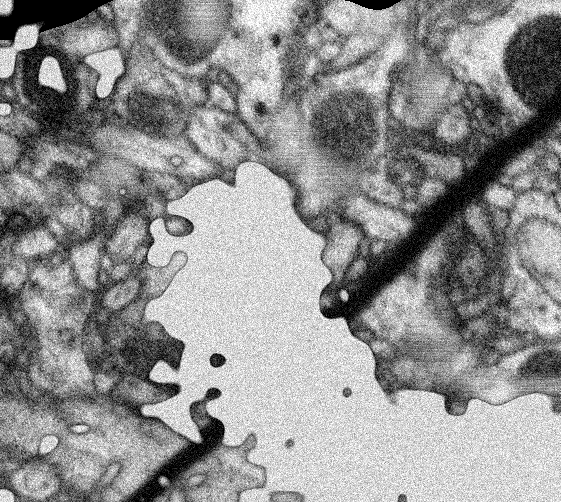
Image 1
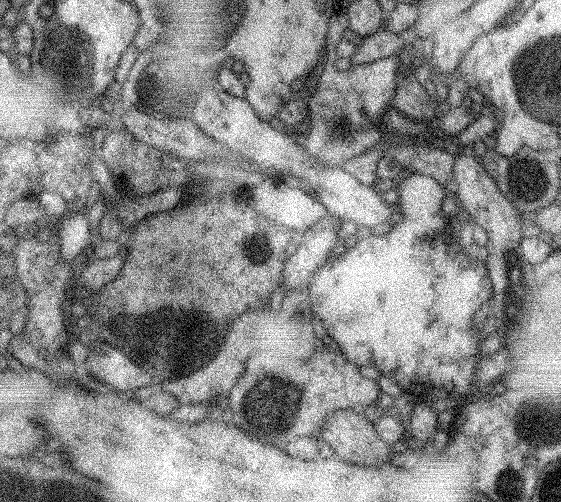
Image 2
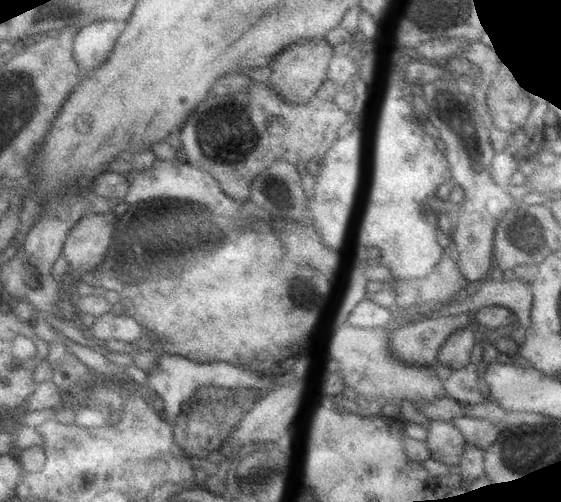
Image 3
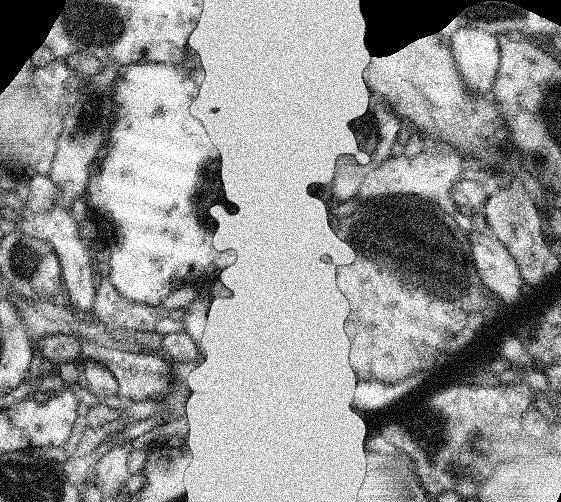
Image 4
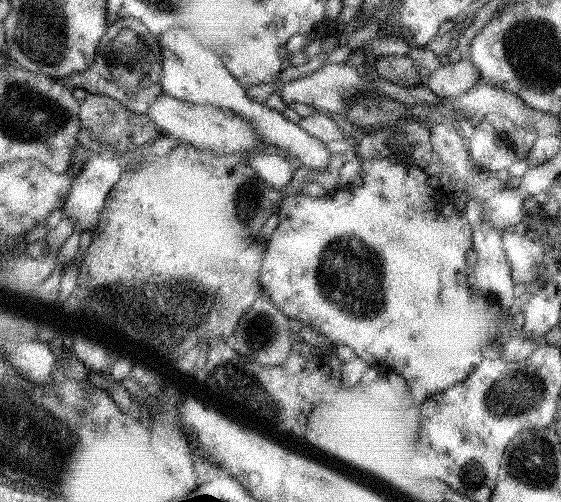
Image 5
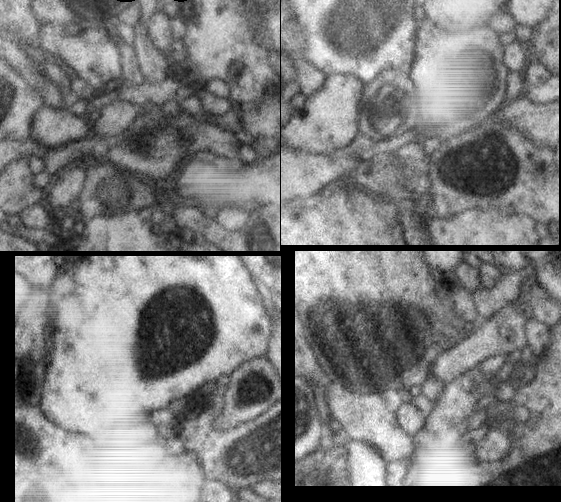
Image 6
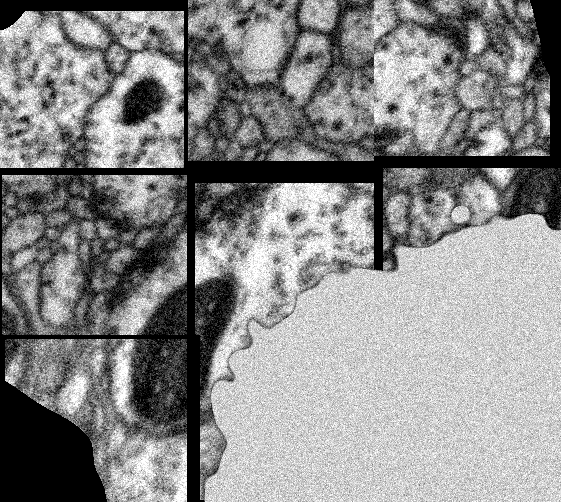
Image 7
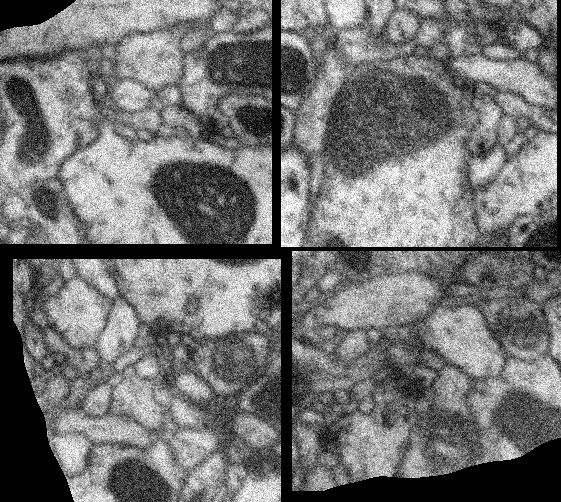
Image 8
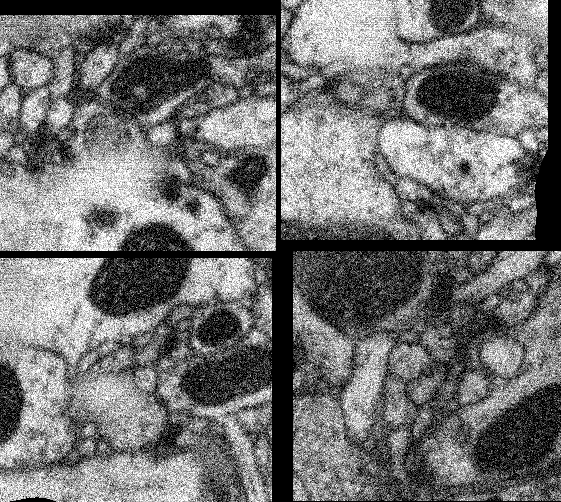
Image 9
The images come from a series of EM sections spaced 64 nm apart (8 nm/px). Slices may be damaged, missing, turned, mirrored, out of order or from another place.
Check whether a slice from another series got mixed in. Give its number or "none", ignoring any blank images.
7

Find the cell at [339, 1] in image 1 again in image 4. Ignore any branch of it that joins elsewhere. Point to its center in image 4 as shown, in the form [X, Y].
[110, 469]

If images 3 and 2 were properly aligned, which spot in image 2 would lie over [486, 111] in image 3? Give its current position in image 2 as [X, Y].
[545, 303]

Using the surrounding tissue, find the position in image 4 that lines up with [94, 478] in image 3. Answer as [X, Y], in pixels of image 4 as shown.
[472, 441]

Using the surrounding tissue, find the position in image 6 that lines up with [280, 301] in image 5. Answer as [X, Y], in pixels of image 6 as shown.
[242, 352]

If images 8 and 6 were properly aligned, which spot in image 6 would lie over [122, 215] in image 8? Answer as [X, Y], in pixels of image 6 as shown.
[89, 351]

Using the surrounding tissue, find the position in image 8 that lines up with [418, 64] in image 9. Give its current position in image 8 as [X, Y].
[550, 273]

